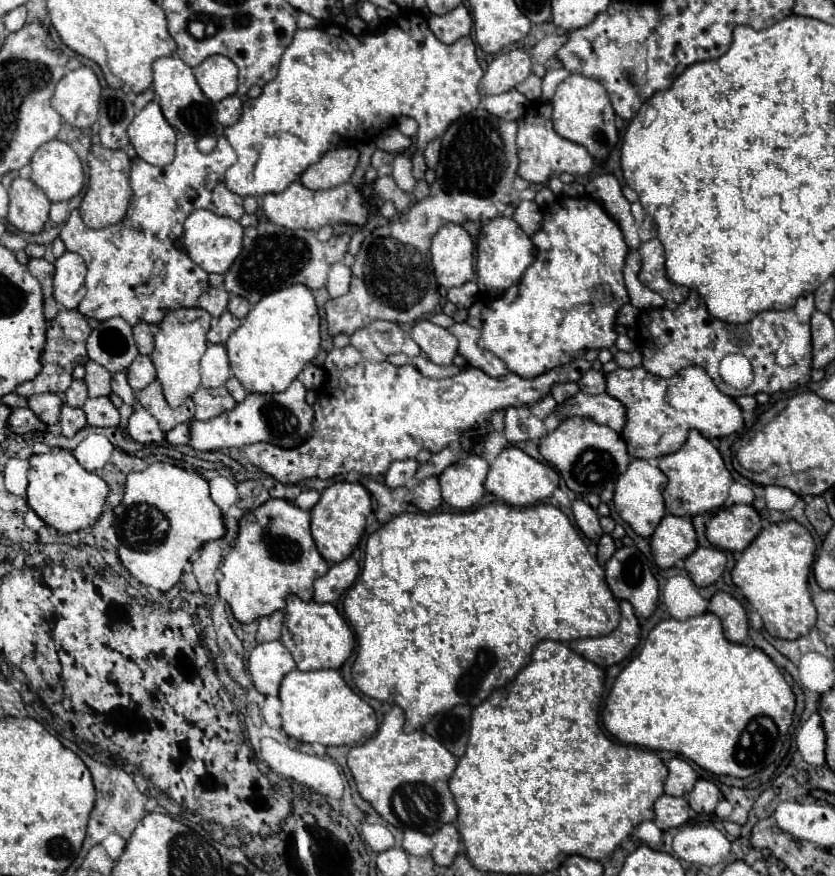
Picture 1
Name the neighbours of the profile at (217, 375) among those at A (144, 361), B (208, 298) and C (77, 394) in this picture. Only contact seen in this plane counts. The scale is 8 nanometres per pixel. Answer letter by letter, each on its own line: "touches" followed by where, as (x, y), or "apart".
A: apart
B: apart
C: apart

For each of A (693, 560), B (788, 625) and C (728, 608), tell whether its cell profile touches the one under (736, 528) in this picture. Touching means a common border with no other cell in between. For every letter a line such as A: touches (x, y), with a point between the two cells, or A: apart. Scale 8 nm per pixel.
A: touches (718, 547)
B: touches (751, 541)
C: apart

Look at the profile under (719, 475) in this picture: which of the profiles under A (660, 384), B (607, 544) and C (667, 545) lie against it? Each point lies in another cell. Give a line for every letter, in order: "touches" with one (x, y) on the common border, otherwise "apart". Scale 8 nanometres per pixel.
A: touches (685, 441)
B: apart
C: touches (678, 516)

